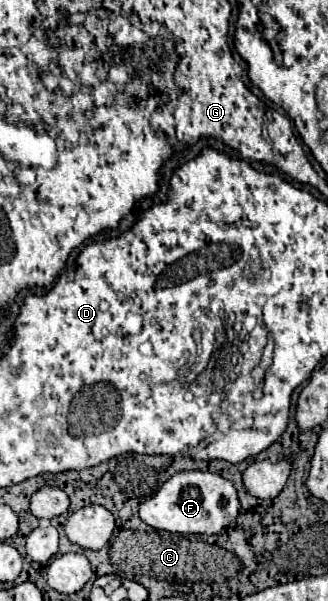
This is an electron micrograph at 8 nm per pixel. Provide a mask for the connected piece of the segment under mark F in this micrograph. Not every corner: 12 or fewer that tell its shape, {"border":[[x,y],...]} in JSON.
{"border":[[181,471],[139,507],[153,529],[217,535],[239,515],[231,481]]}

